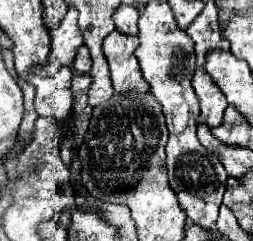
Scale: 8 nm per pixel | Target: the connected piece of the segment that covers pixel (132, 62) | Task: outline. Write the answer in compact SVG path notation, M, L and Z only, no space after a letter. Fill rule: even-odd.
M118 30L108 34L104 40L104 54L110 66L112 86L114 86L114 92L118 94L130 92L130 90L136 90L136 92L148 90L148 84L144 82L138 60L134 56L136 46L138 46L136 36L126 38Z

